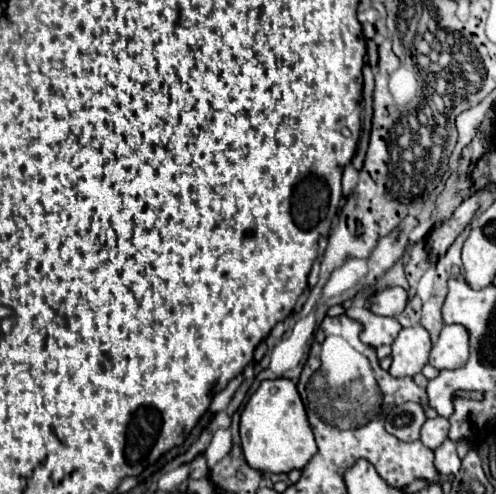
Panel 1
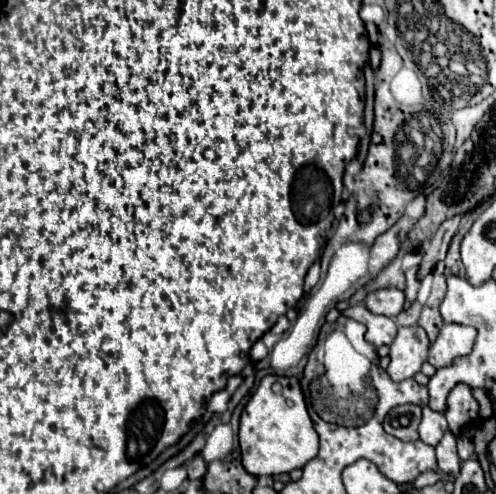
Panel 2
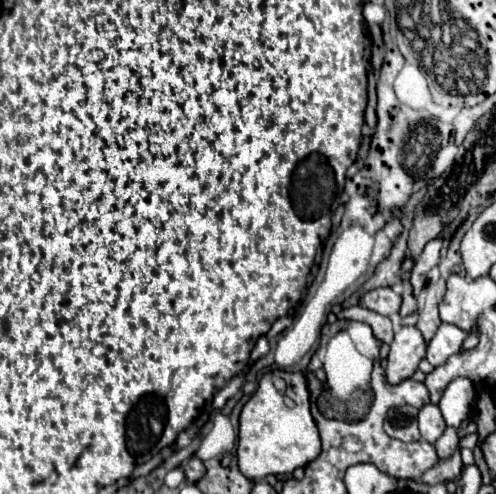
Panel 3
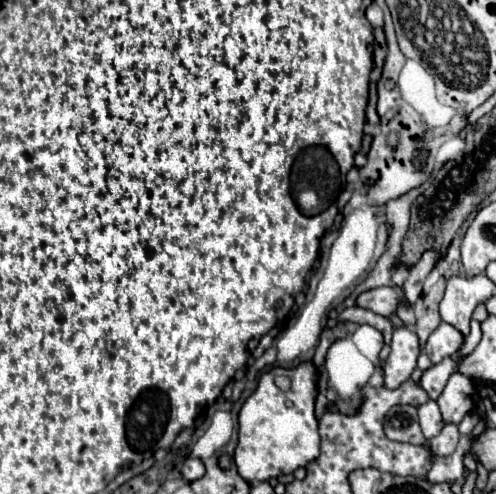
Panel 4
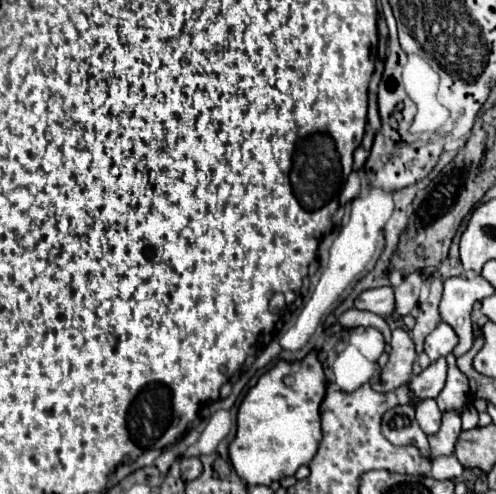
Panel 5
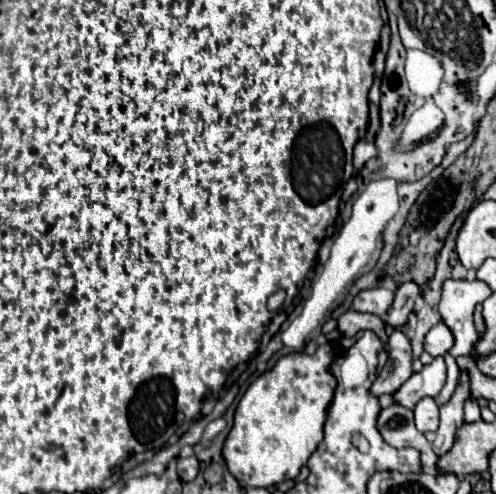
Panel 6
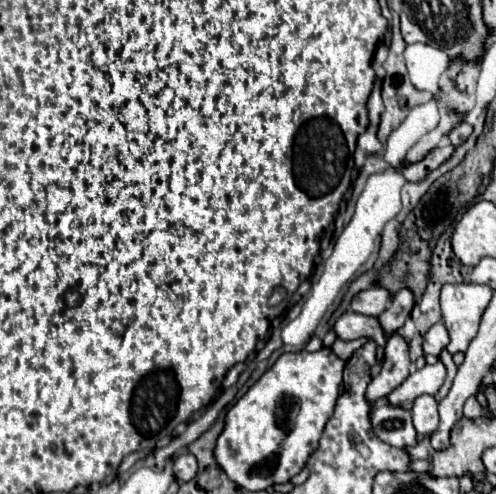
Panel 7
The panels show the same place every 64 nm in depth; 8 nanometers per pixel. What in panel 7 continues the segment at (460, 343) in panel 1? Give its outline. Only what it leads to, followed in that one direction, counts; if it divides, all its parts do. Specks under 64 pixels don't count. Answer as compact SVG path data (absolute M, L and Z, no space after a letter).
M442 322L434 324L426 334L424 334L424 354L434 354L438 356L442 352L442 348L446 348L446 344L450 342L448 338L448 332L446 332L446 326Z

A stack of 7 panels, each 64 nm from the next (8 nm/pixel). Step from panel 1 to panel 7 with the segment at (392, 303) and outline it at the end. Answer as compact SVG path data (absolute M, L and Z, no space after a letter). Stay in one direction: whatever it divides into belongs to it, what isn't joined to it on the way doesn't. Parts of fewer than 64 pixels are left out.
M372 286L364 292L358 292L352 302L350 302L350 310L358 312L358 314L364 314L364 316L380 316L386 306L388 306L388 300L390 300L390 292L380 288L380 286Z

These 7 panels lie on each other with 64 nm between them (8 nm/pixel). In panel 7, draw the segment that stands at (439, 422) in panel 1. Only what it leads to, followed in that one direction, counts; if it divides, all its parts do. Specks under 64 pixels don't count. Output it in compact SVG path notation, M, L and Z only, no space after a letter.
M418 396L412 406L412 420L418 434L426 436L436 430L438 424L438 402L434 396Z

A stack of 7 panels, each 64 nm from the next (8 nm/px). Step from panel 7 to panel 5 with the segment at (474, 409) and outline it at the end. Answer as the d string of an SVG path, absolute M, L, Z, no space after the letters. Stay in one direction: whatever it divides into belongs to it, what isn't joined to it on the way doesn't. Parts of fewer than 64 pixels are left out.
M468 404L462 412L462 428L468 430L474 426L478 426L478 410L474 408L474 404Z

